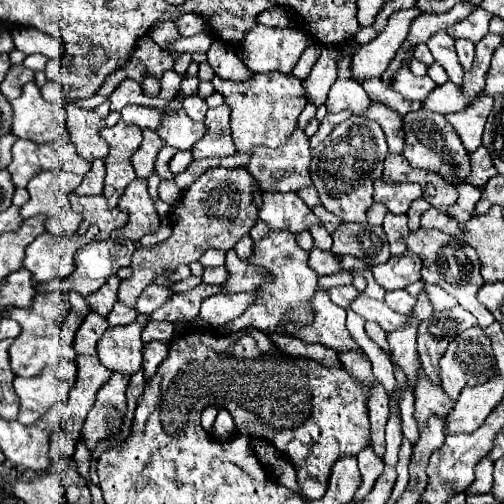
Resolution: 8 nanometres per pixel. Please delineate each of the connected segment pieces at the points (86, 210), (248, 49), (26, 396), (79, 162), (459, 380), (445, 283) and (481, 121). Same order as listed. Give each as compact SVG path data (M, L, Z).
M72 194L70 202L72 202L72 210L84 216L84 222L96 224L100 228L100 234L96 236L96 240L106 240L110 232L114 232L116 228L122 228L128 220L128 212L120 208L110 208L104 196L82 198L82 196Z
M258 24L254 30L246 34L242 44L238 46L238 56L252 72L284 72L292 76L292 68L296 66L300 54L310 46L310 38L300 28L270 28Z
M56 358L34 378L14 380L20 398L18 422L26 426L34 424L54 404L66 402L72 386L76 386L76 362L66 358Z
M18 140L12 146L12 154L14 160L8 166L8 172L12 174L12 182L18 188L26 188L26 184L42 170L60 168L64 172L84 176L90 168L90 162L78 156L70 140L60 140L54 144L36 144L30 140Z
M478 326L476 328L468 328L460 336L456 336L448 344L444 356L440 358L440 378L442 378L442 386L444 386L444 390L448 392L448 396L452 400L458 400L460 390L464 386L484 384L490 378L494 378L496 374L498 374L498 368L496 368L496 358L492 354L490 340L484 338L484 332Z
M418 228L418 230L408 234L406 246L414 254L418 254L418 258L422 260L420 274L422 274L422 280L426 284L440 284L448 294L452 294L458 300L458 304L462 308L466 308L468 312L472 312L476 316L480 328L486 328L488 324L494 322L494 316L476 298L476 292L484 284L484 280L482 280L482 274L480 274L478 254L470 244L466 244L466 242L462 242L458 238L452 238L452 236L448 236L448 234L440 232L440 230Z
M478 96L468 104L466 110L446 114L448 122L454 126L456 134L460 136L468 152L474 152L482 144L482 132L484 132L486 118L492 110L492 104L494 104L492 96Z

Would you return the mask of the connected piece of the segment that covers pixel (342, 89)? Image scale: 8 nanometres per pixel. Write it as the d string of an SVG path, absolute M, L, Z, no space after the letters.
M340 52L338 62L336 62L338 78L328 92L326 106L328 106L328 112L352 110L354 114L362 116L362 110L366 110L366 106L368 106L368 94L364 92L364 88L358 82L354 82L348 76L350 62L352 62L352 56L346 52Z

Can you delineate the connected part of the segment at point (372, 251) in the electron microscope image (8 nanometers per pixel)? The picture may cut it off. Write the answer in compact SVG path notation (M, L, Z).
M342 222L332 234L334 254L350 254L374 268L390 258L388 240L382 226L372 226L368 222Z

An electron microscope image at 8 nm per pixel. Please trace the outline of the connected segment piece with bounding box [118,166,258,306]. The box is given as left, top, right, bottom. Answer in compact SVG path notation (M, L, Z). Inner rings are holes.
M246 166L238 168L208 168L188 190L184 190L180 202L174 204L170 214L172 236L154 248L138 248L132 256L134 274L120 282L118 302L134 306L140 292L152 284L154 274L164 274L164 268L176 270L180 264L196 262L208 248L230 250L236 240L250 232L258 220L258 208L254 204L254 192L258 184Z

